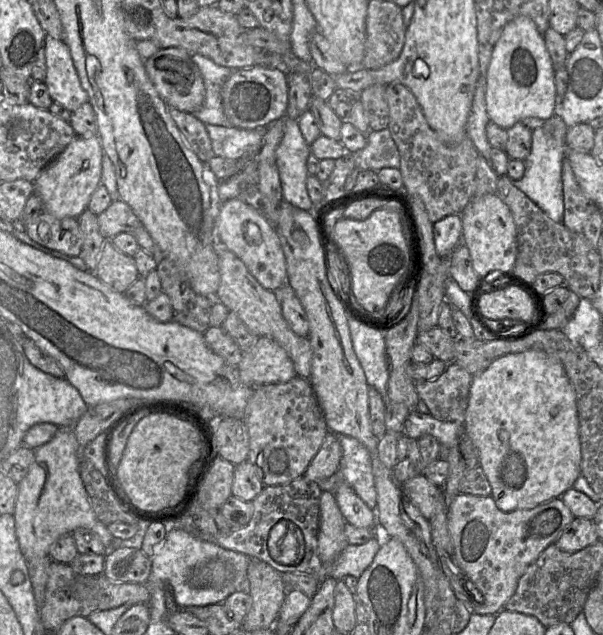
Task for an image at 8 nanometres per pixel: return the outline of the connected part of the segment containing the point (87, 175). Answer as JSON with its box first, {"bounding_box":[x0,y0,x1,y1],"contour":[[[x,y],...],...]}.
{"bounding_box":[34,135,103,219],"contour":[[[98,135],[90,138],[76,136],[71,143],[58,155],[36,178],[34,193],[39,196],[45,212],[58,219],[78,218],[88,207],[88,203],[94,191],[101,184],[103,149]]]}

